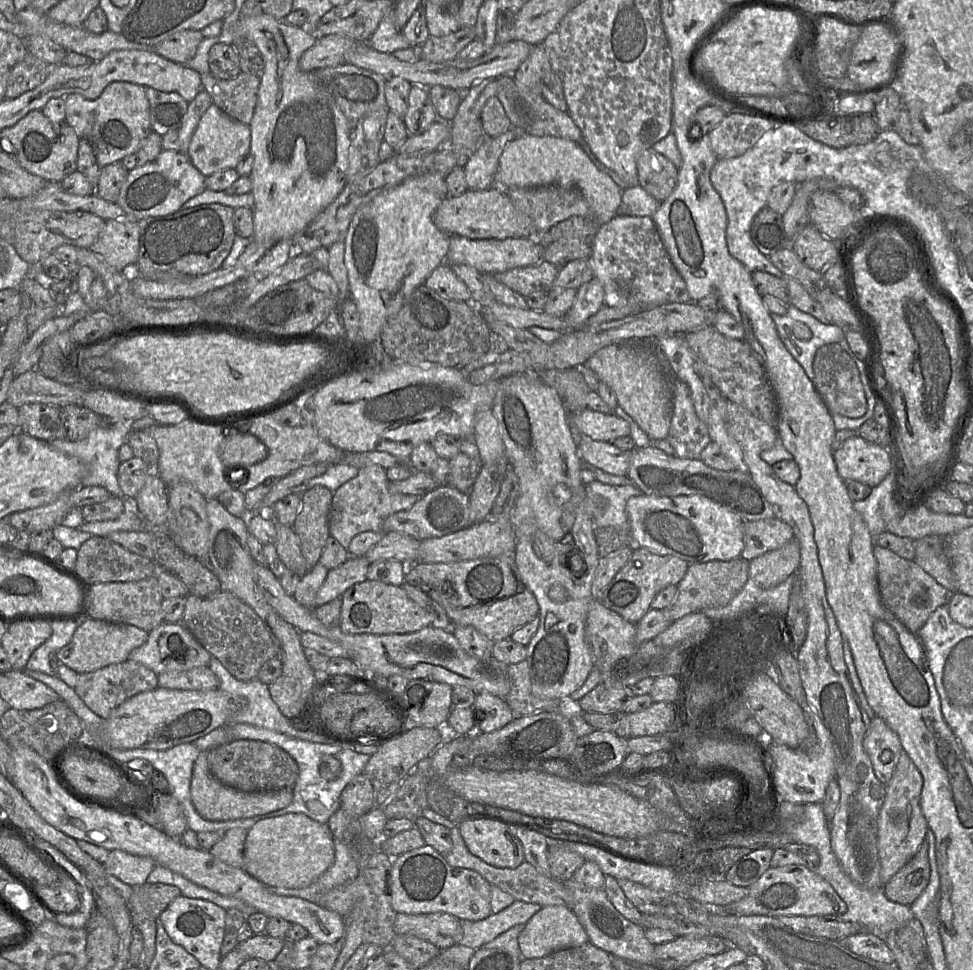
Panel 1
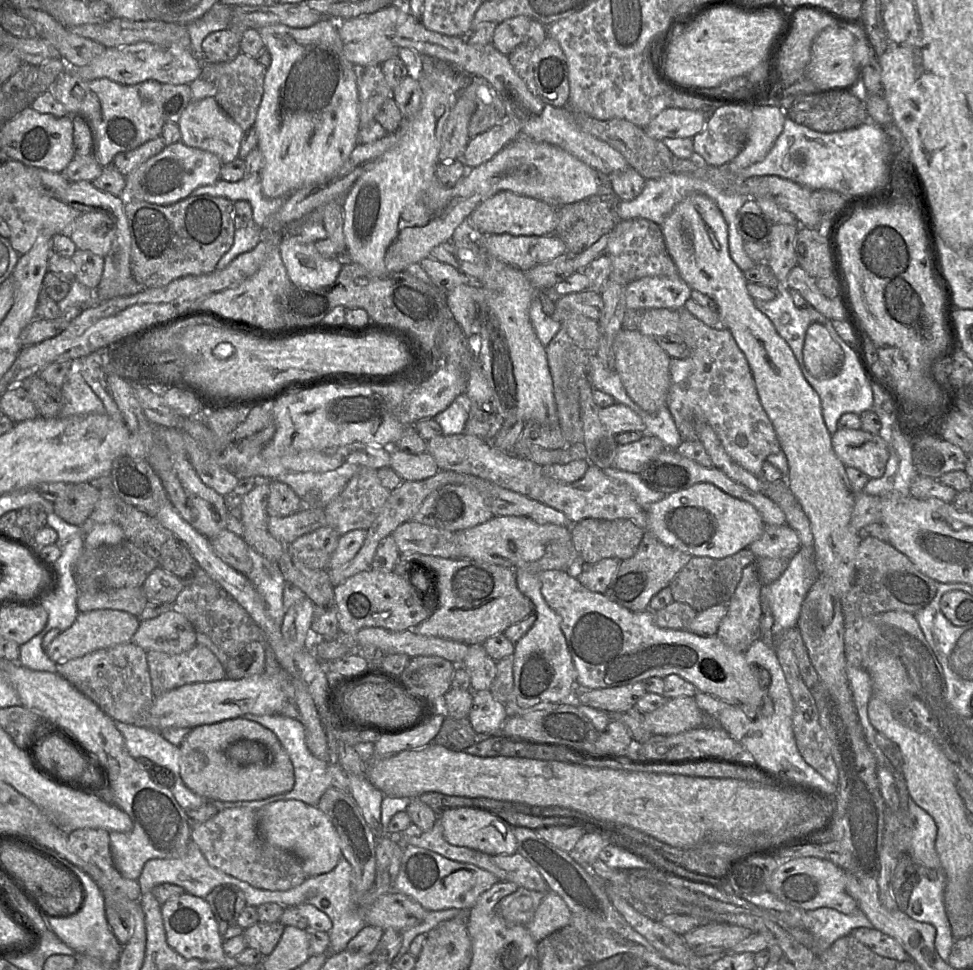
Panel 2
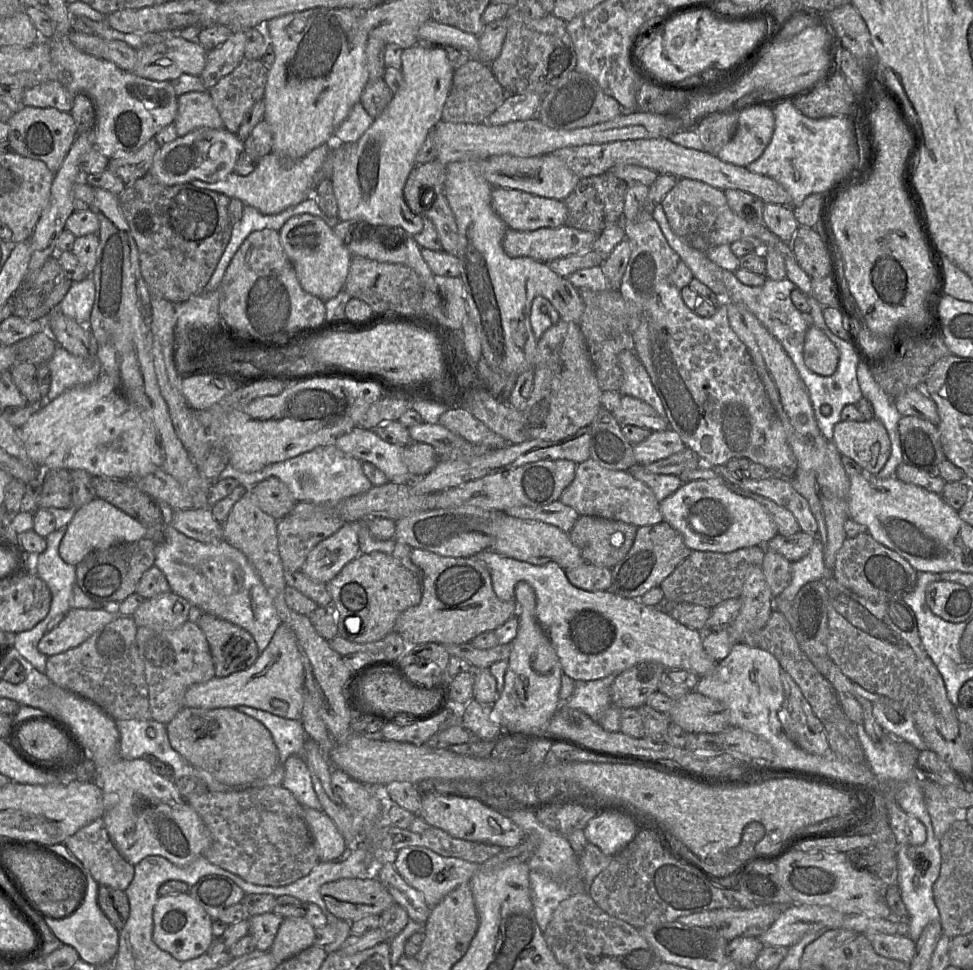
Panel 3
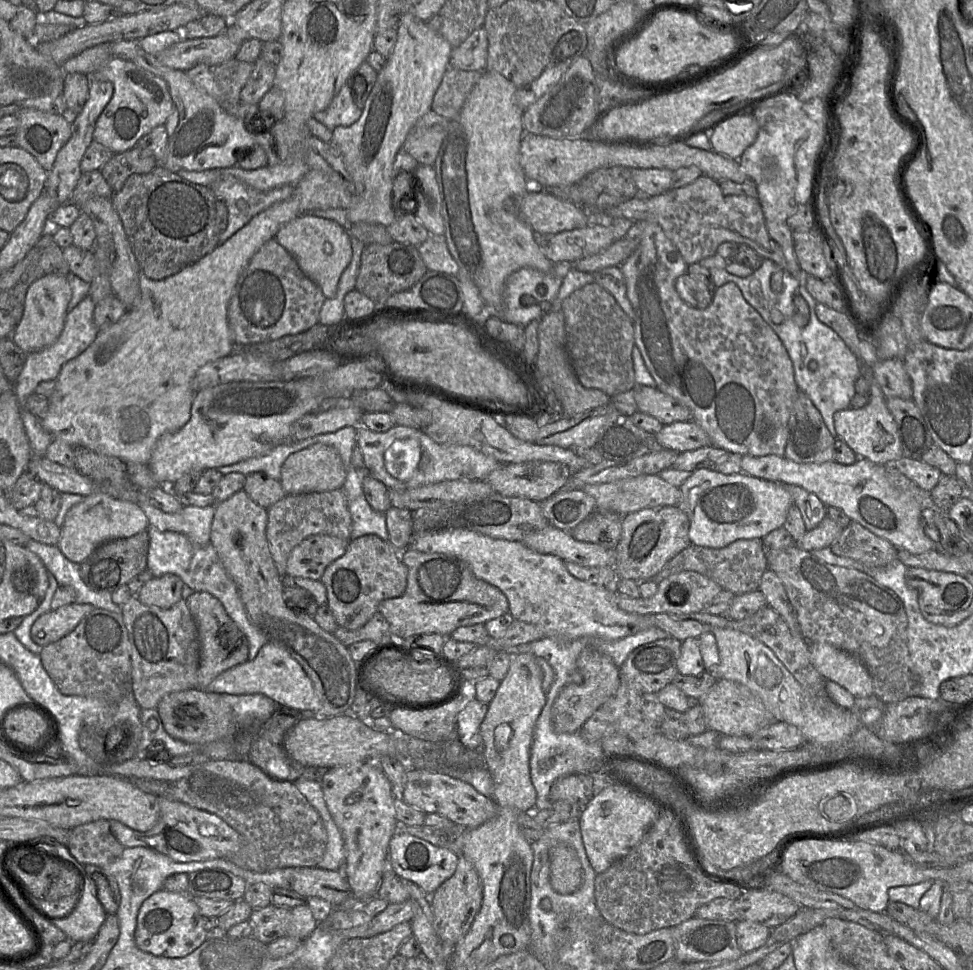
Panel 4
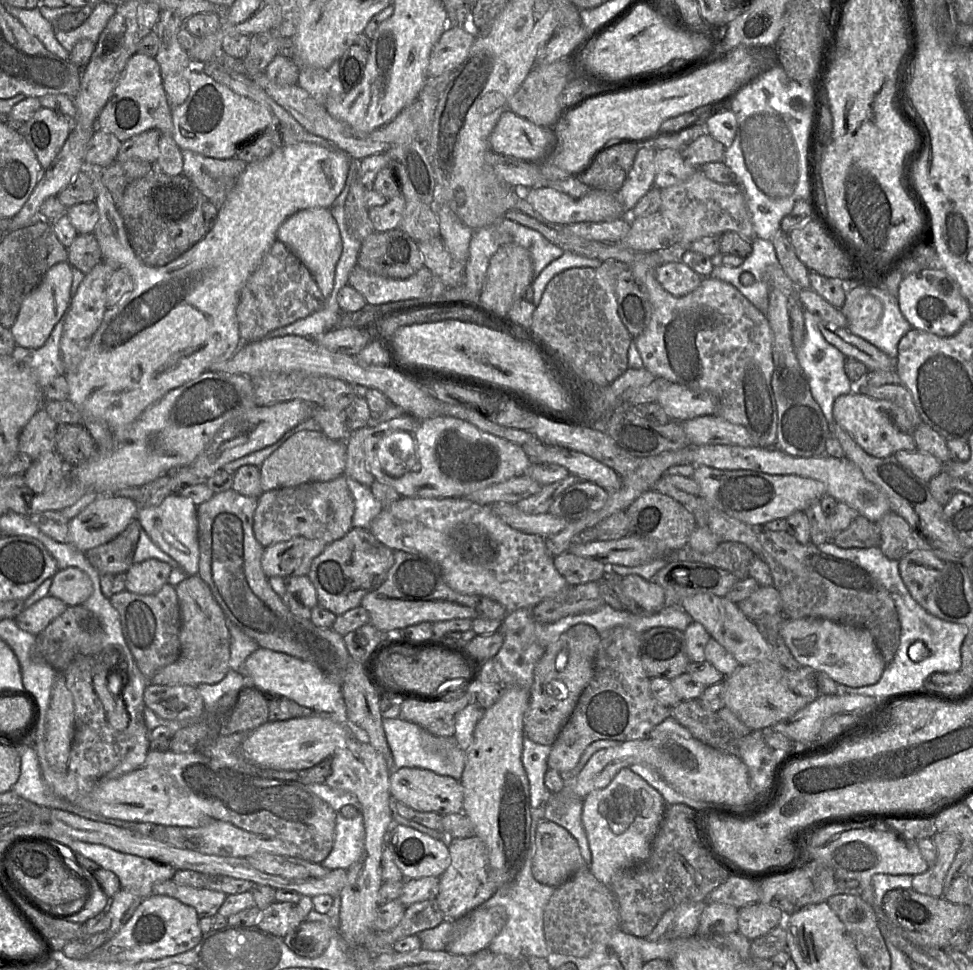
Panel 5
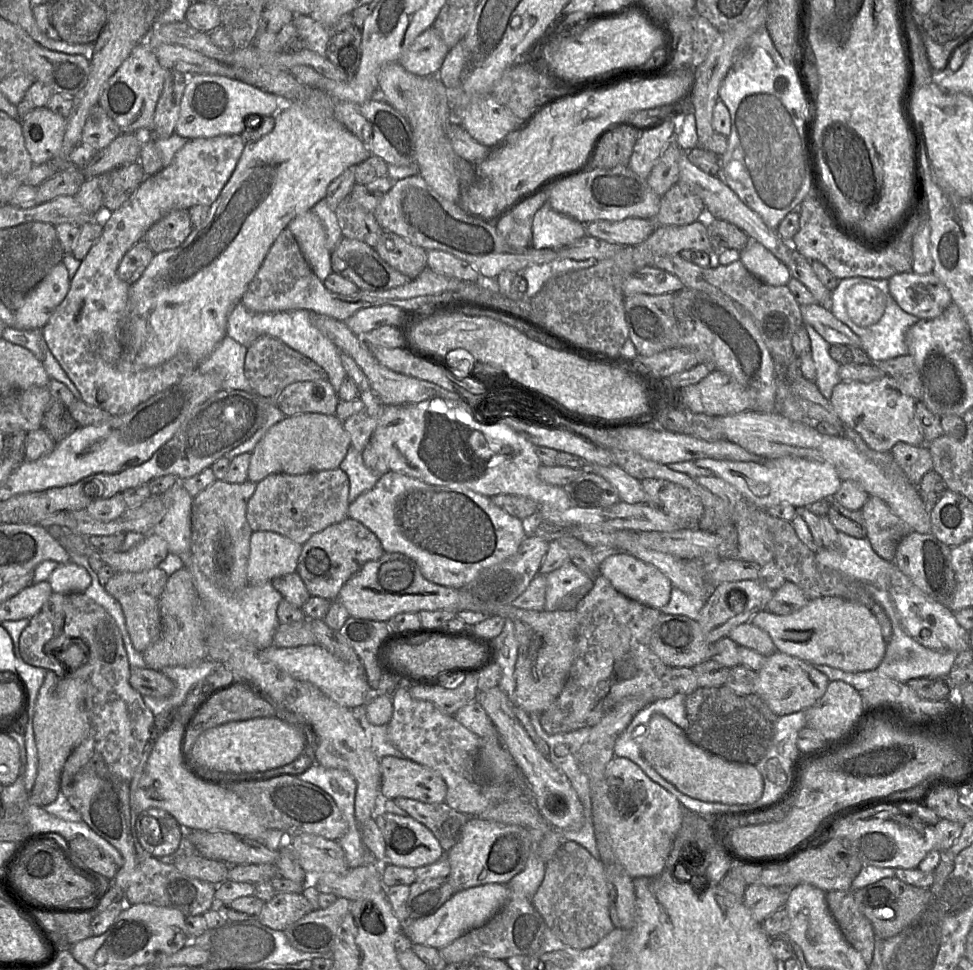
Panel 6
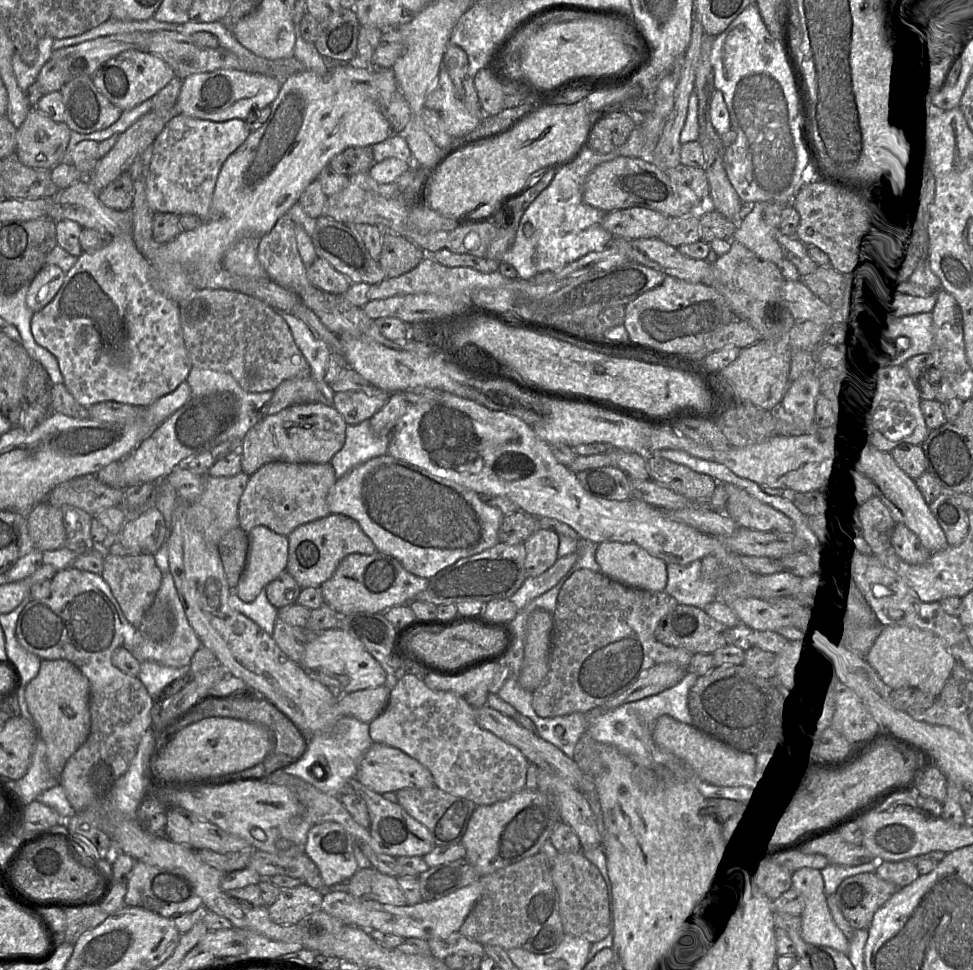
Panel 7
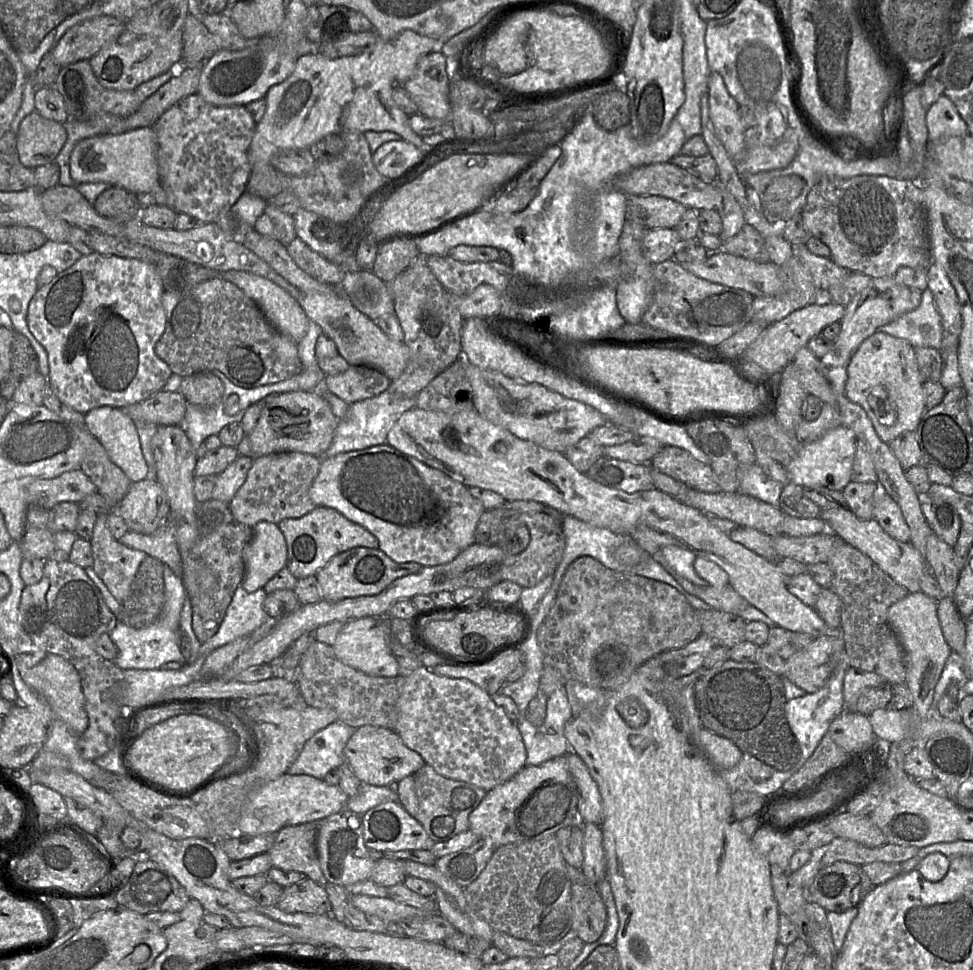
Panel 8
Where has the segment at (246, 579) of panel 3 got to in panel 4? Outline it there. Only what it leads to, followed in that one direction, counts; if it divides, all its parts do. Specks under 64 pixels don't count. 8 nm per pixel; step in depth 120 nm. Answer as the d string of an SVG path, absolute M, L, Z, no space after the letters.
M149 526L146 532L149 538L146 569L150 570L154 577L174 574L179 577L191 591L207 592L216 598L221 603L230 619L246 636L249 644L248 660L254 659L260 649L267 643L267 639L250 623L238 589L226 572L213 546L210 543L199 546L194 544L184 534L170 531L162 532L153 526Z

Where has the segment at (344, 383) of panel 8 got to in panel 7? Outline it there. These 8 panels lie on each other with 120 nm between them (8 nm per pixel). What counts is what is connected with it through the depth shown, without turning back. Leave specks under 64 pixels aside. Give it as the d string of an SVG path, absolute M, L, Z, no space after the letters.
M338 391L334 393L334 407L348 425L370 420L387 402L388 391L369 395L364 391Z

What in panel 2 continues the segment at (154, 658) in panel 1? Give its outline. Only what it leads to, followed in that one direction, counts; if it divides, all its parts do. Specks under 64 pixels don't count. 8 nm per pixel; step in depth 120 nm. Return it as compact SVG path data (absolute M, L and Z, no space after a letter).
M174 608L156 618L140 620L132 642L145 652L170 655L183 653L198 644L194 627Z

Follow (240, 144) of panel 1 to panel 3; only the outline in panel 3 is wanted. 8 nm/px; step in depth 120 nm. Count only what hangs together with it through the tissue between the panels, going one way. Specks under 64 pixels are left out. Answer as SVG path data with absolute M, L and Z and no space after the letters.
M188 92L178 97L174 122L178 136L199 128L225 128L224 122L209 92Z

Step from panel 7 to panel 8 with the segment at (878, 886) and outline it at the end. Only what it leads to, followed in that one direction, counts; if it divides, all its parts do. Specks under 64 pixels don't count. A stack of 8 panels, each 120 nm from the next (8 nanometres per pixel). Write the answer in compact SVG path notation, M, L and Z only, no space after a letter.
M837 861L819 870L810 885L803 890L806 900L818 904L826 912L844 912L857 908L864 896L874 887L861 866Z

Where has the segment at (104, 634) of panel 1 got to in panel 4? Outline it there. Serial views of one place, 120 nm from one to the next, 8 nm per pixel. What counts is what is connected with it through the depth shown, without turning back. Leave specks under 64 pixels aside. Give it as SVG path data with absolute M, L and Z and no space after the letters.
M76 602L49 610L39 616L31 627L31 638L34 643L44 647L69 634L95 607Z

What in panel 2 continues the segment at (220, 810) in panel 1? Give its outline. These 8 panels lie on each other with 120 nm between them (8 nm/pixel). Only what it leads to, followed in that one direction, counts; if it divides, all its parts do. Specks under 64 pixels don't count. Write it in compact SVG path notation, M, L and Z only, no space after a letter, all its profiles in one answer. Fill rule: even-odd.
M243 717L194 727L190 729L179 749L182 780L190 790L205 799L230 802L263 800L287 793L294 787L293 765L276 735L261 724ZM239 740L252 740L263 744L271 761L266 765L231 764L224 751L230 744Z

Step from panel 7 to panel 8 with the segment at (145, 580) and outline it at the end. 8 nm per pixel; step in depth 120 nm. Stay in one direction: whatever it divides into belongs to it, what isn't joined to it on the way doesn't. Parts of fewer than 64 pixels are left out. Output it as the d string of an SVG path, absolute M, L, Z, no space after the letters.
M97 513L90 539L93 569L121 603L127 597L130 585L147 554L121 544L112 535L107 525L109 513Z

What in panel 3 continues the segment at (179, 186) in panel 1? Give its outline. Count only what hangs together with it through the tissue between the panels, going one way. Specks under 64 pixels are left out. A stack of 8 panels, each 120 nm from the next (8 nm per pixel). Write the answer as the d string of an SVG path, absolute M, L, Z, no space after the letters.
M199 128L162 146L148 175L166 186L191 183L193 180L215 183L234 173L234 166L244 149L244 141L240 140L236 133L225 128Z

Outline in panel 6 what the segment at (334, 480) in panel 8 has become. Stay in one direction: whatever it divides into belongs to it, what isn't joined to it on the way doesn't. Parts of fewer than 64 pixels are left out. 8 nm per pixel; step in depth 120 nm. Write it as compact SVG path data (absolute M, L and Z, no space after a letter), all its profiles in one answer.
M394 471L381 475L372 489L352 501L348 517L374 533L385 553L410 557L427 580L454 589L514 557L528 536L527 523L500 509L489 497L427 484Z

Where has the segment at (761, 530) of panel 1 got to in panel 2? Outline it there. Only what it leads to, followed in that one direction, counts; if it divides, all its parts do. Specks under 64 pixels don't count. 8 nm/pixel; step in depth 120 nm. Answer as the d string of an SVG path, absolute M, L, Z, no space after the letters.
M766 525L762 535L749 547L757 558L791 560L802 548L798 534L788 525Z

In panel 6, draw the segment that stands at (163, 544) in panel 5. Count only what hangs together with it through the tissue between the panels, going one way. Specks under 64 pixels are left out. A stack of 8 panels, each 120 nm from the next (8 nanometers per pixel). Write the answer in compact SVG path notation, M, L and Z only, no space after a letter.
M182 484L171 487L172 500L163 519L154 526L152 533L163 538L168 551L181 557L191 551L191 508L192 497Z

